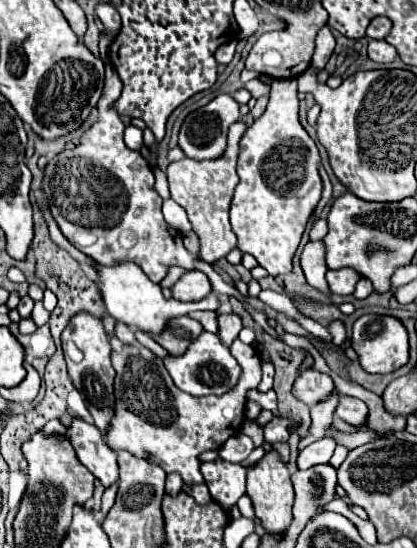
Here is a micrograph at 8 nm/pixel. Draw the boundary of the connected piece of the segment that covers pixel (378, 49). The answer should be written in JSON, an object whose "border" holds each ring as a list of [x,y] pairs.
{"border":[[[369,41],[369,59],[377,63],[391,63],[397,57],[397,51],[387,41]]]}

